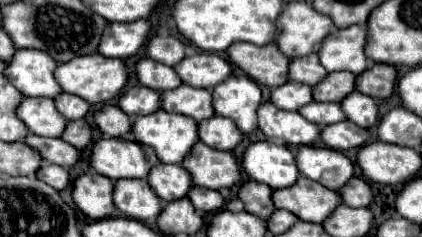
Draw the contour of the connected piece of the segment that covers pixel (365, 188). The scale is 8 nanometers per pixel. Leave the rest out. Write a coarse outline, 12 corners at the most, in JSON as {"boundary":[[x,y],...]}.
{"boundary":[[354,177],[340,189],[350,207],[368,207],[374,199],[370,185]]}

